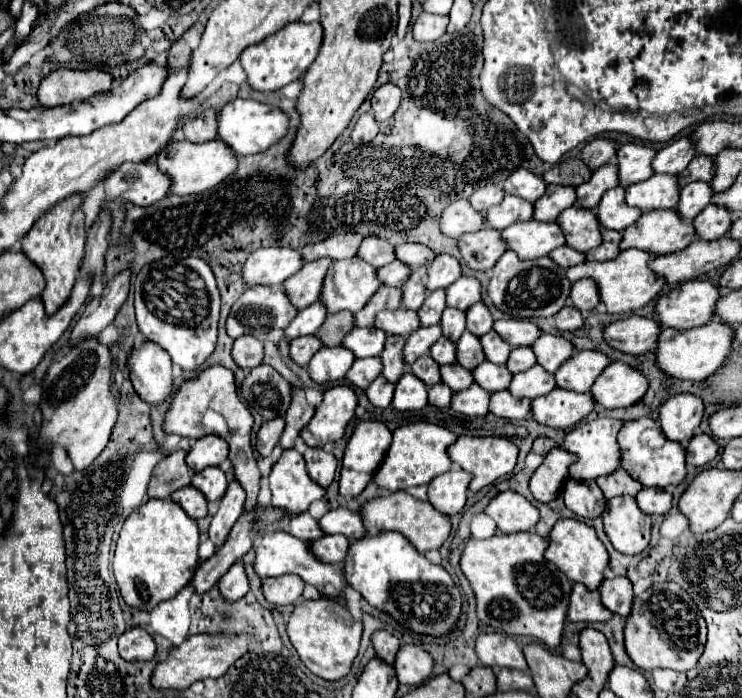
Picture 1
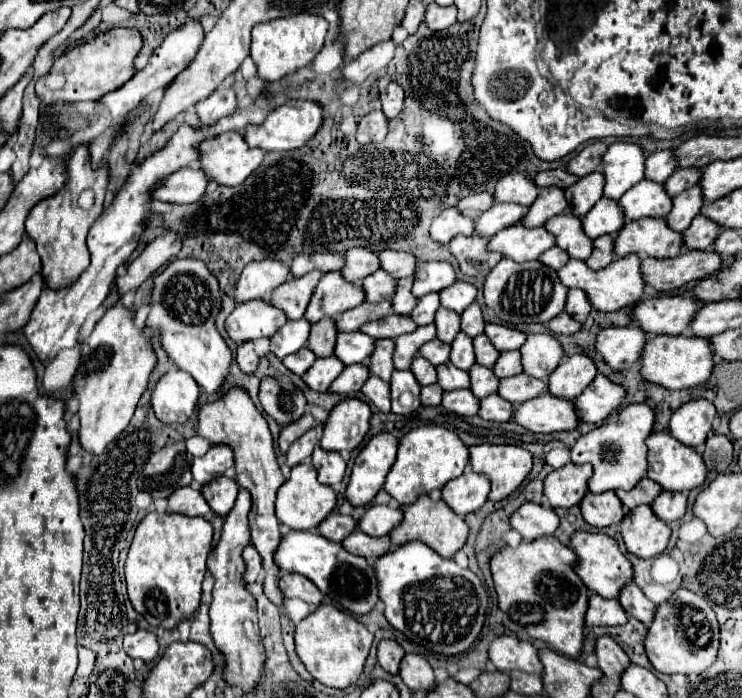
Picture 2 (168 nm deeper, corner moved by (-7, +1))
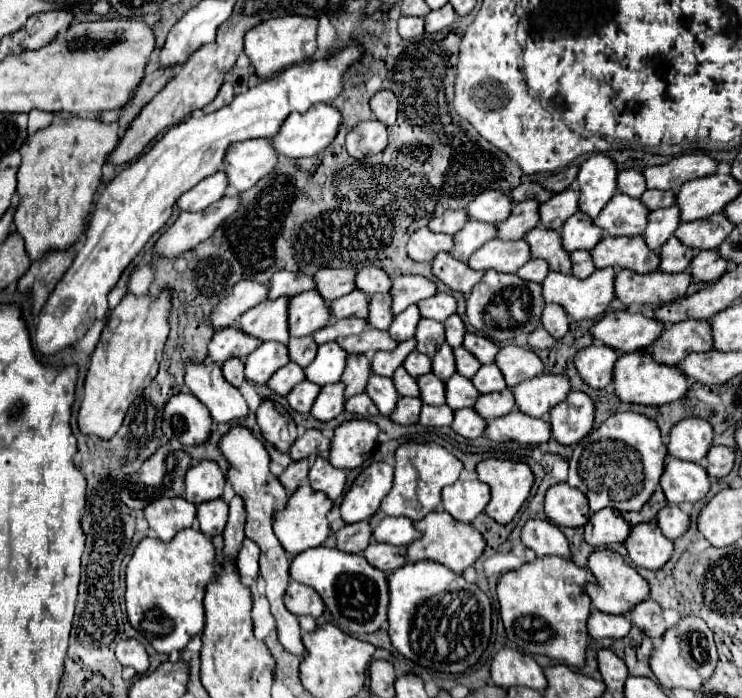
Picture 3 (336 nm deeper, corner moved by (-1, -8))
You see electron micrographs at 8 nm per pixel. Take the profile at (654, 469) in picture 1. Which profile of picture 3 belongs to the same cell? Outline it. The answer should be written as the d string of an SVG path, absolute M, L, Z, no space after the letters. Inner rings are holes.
M671 459L665 463L661 481L659 481L667 503L681 505L681 503L695 503L705 497L709 491L709 481L705 467L691 461Z

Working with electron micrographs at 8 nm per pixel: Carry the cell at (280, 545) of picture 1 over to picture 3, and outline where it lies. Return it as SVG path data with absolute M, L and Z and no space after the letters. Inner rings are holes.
M321 545L295 555L289 575L307 587L313 587L323 599L325 607L331 611L335 625L339 625L349 635L375 633L387 619L387 577L385 573L371 567L363 555L351 555Z

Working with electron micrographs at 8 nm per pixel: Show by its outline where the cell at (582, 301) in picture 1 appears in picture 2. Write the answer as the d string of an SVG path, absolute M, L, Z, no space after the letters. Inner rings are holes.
M569 290L567 292L567 302L565 302L565 312L577 322L585 322L589 312L591 312L591 306L589 306L589 300L585 298L585 292Z

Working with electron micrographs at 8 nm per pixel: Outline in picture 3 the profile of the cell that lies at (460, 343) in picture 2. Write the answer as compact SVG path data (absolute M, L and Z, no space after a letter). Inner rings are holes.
M443 343L441 349L437 351L437 355L433 357L433 373L441 381L447 381L455 373L455 355L453 355L453 349L449 347L449 343Z

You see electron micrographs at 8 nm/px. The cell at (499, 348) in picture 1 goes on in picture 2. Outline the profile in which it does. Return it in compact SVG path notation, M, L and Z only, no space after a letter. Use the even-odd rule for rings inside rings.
M479 334L473 338L473 348L475 348L475 360L481 366L491 368L493 362L497 362L499 352L495 350L495 346L491 346L489 338L485 338L485 334Z

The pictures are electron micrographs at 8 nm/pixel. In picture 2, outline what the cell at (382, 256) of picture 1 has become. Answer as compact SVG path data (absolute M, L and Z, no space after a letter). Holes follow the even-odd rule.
M351 248L345 252L345 266L343 266L341 274L347 282L357 282L357 280L363 280L365 276L373 274L377 268L379 268L377 254L373 254L371 250Z

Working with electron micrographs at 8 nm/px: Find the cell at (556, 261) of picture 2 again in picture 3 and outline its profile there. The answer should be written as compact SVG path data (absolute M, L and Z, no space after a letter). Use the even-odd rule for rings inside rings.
M529 259L519 271L517 275L525 281L535 281L535 283L543 283L543 279L547 277L549 273L549 267L547 267L547 261L545 259Z

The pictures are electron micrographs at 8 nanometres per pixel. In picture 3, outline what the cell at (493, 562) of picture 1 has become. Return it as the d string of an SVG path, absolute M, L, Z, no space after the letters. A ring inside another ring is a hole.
M537 557L501 575L497 581L497 599L507 637L525 653L547 655L565 665L583 667L589 639L585 623L591 611L591 599L583 593L587 581L593 581L591 571L563 557Z

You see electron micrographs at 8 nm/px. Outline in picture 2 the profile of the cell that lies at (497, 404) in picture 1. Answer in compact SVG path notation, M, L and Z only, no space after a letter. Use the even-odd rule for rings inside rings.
M491 394L479 402L479 412L483 420L493 420L493 422L509 422L513 414L513 406L505 402L503 398L497 398L497 394Z

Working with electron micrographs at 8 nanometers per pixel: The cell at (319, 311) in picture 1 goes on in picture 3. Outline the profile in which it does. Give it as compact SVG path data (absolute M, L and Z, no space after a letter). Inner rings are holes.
M265 341L245 359L245 377L253 383L267 383L271 375L287 363L287 347L283 343Z

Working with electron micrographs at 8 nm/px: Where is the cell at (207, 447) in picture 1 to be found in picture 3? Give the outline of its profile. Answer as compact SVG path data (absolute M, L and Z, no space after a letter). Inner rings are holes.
M199 461L187 471L185 487L187 487L185 499L195 505L217 499L223 495L225 473L215 461Z

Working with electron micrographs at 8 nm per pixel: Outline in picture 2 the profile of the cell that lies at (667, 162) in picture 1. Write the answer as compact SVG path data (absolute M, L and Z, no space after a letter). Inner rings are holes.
M661 150L661 152L653 152L647 160L645 160L645 178L653 180L653 182L665 182L665 178L669 178L669 174L673 174L677 170L675 158L673 158L673 150Z

